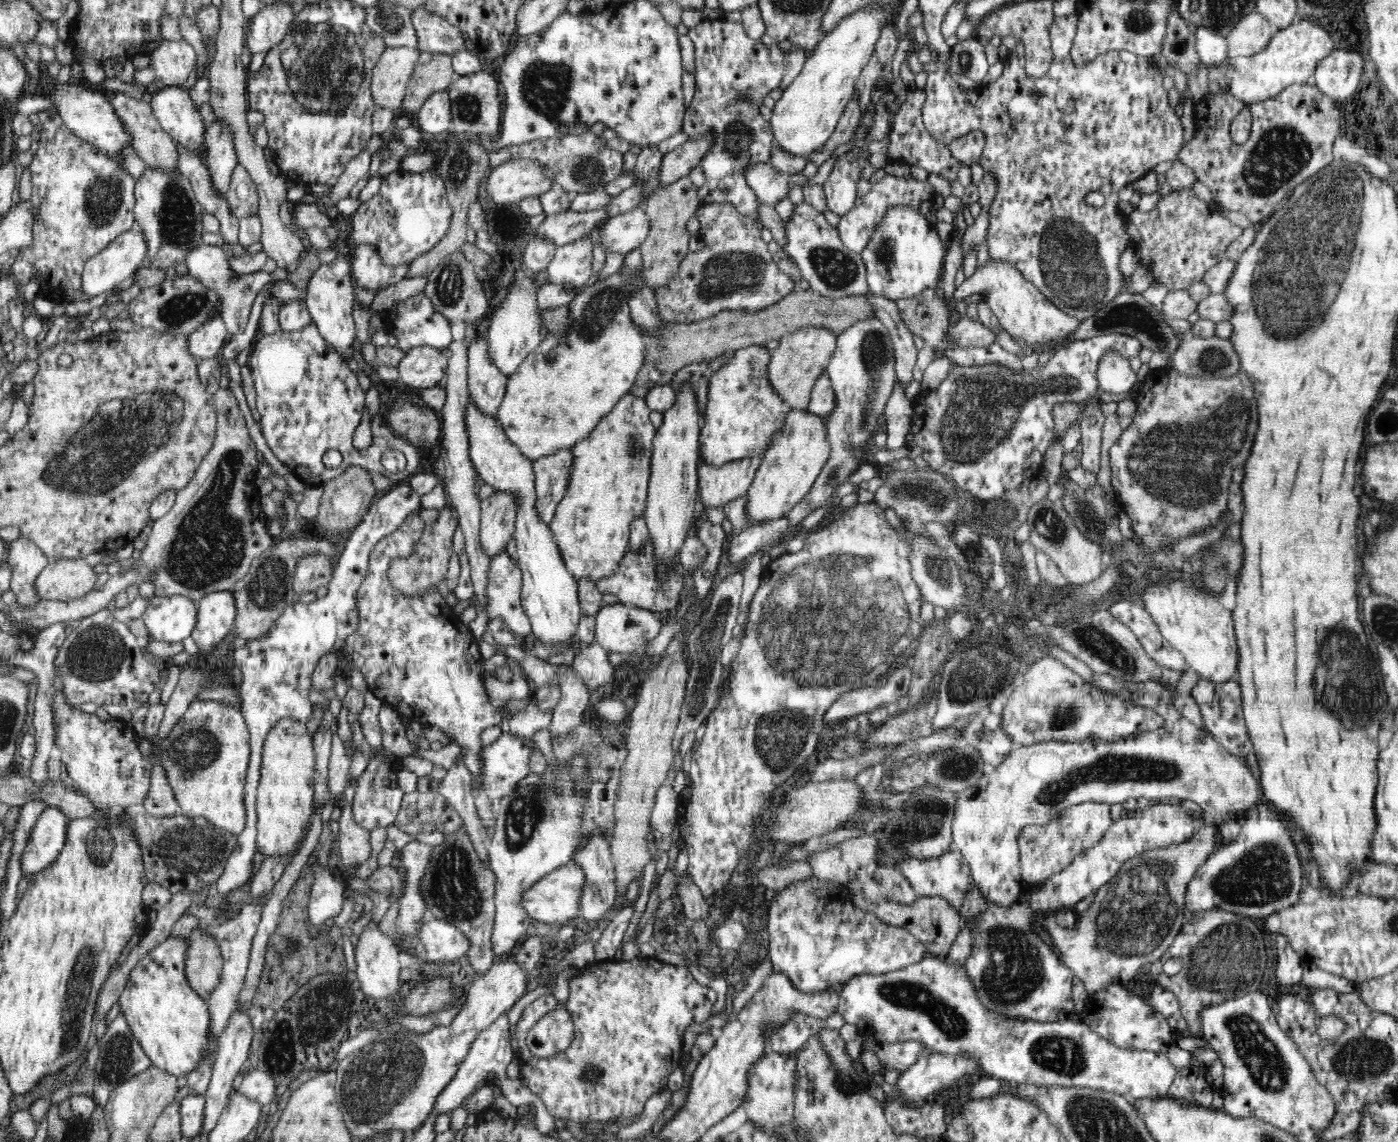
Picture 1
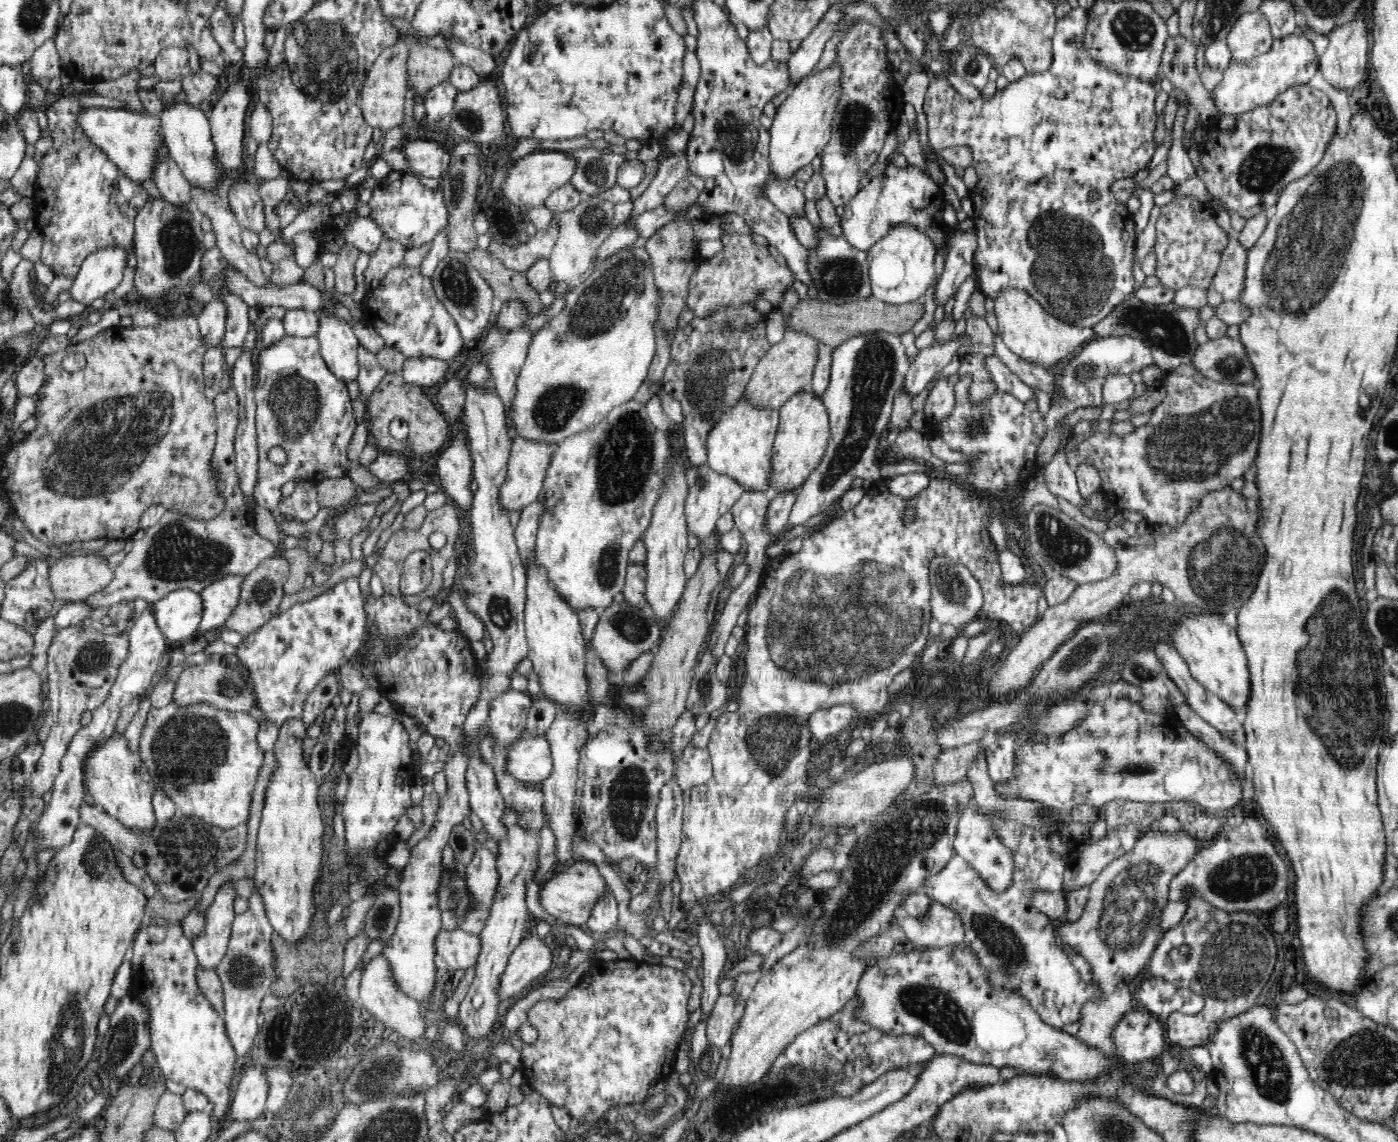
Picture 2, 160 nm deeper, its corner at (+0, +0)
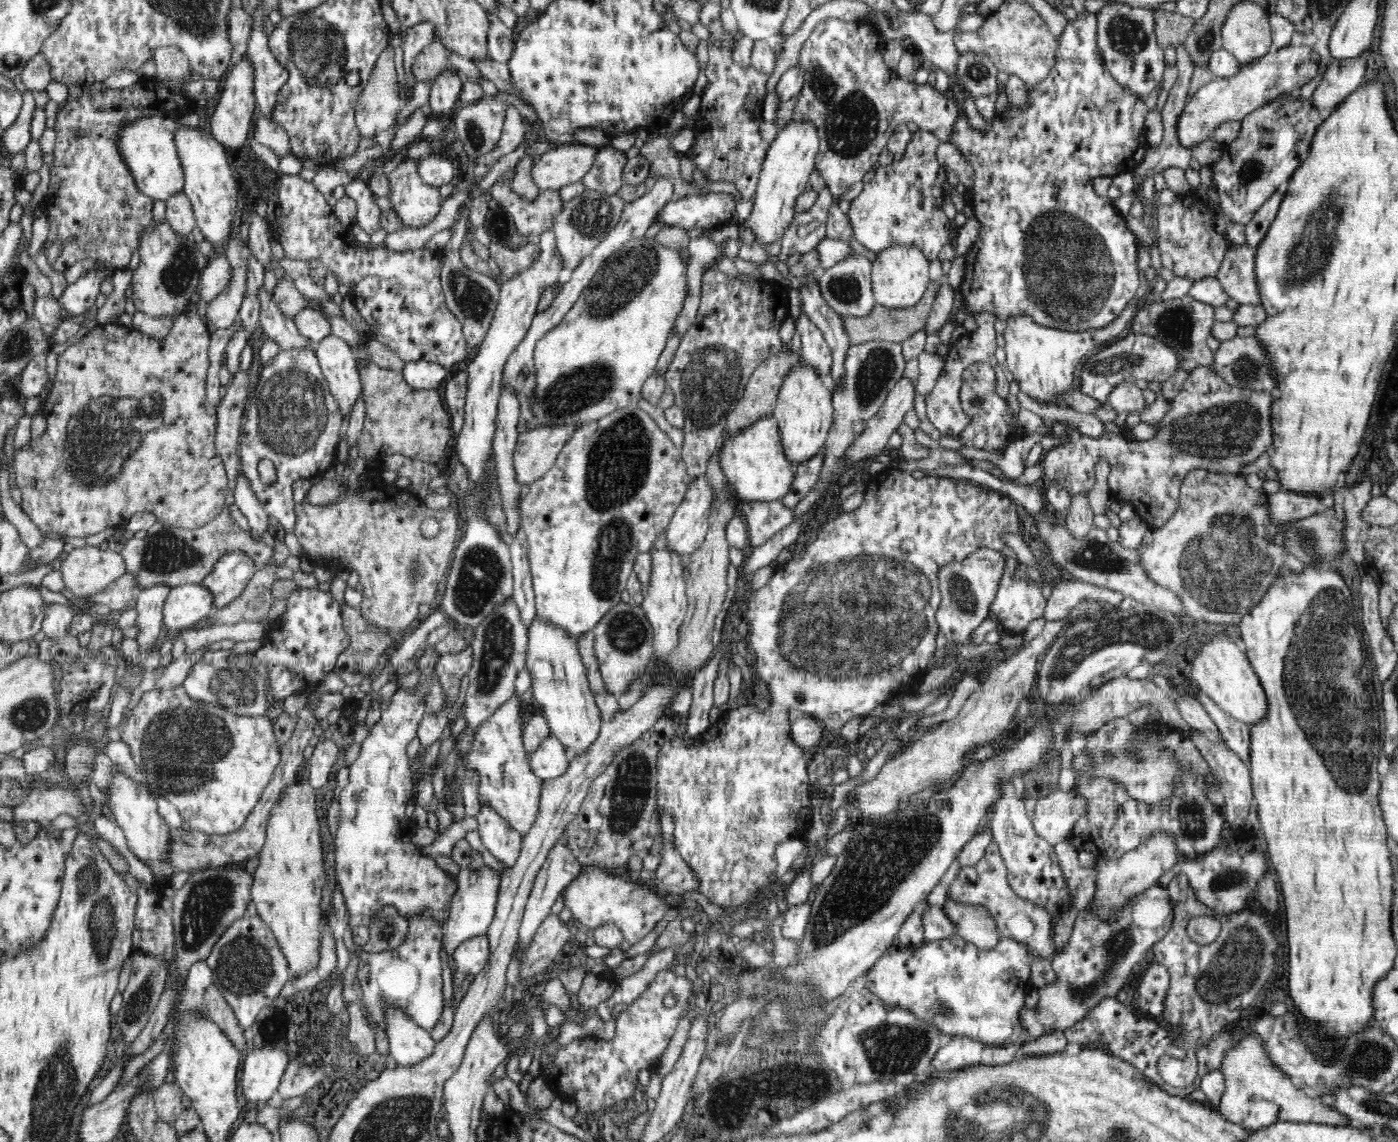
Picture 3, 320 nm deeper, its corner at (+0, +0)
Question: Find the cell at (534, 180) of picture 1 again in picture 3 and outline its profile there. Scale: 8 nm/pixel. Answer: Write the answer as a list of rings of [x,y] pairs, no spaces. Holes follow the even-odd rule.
[[[593,141],[590,144],[575,143],[569,145],[554,146],[544,154],[534,158],[532,164],[531,177],[540,190],[560,190],[567,184],[582,181],[584,175],[592,168],[593,159],[596,158],[596,152],[599,148],[599,141]]]

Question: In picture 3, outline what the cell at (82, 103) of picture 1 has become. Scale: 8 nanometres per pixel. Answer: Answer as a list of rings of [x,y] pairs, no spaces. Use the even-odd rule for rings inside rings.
[[[151,117],[121,123],[114,136],[116,148],[120,149],[122,161],[128,165],[128,172],[132,173],[139,191],[154,201],[168,200],[170,196],[184,188],[184,171],[180,166],[176,143],[173,141],[177,128],[175,118]]]

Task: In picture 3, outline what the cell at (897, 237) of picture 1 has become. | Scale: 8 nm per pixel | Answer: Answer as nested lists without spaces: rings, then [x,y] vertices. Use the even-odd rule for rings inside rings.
[[[897,243],[886,250],[880,250],[873,262],[871,285],[875,302],[890,309],[906,309],[916,304],[929,285],[930,262],[923,250],[911,243]]]

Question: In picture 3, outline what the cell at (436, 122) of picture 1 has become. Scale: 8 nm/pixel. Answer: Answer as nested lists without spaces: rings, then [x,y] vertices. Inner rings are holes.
[[[449,68],[433,79],[429,91],[429,105],[434,116],[455,111],[459,106],[458,100],[463,81],[461,73]]]

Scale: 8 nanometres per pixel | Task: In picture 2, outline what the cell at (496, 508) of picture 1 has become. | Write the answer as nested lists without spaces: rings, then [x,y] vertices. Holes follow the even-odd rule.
[[[518,436],[512,441],[511,453],[507,463],[507,476],[504,485],[500,488],[499,500],[507,512],[520,512],[526,506],[533,504],[542,492],[545,477],[548,468],[551,466],[551,460],[557,445],[548,442],[530,441]]]

